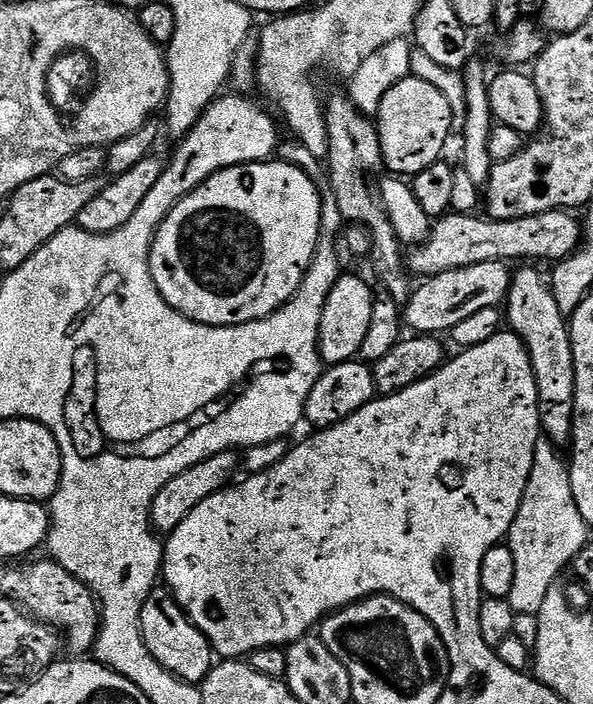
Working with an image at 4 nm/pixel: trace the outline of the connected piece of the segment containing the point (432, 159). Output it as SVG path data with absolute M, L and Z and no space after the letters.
M408 75L392 89L387 90L386 96L382 98L380 109L374 115L374 123L376 133L380 135L384 168L401 178L414 177L422 170L437 163L443 157L440 155L443 154L444 147L448 144L448 135L453 135L454 132L450 102L446 102L446 97L435 86L430 86L430 82L422 82L413 75Z

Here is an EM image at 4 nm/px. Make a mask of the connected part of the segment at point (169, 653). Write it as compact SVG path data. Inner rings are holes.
M167 587L153 588L150 598L146 598L146 606L142 606L140 629L146 642L146 650L150 650L154 662L170 670L170 674L185 680L188 684L199 686L212 673L214 667L212 643L206 638L206 634L202 634L202 630L198 630L198 626L194 626L194 622L190 622L190 618Z

